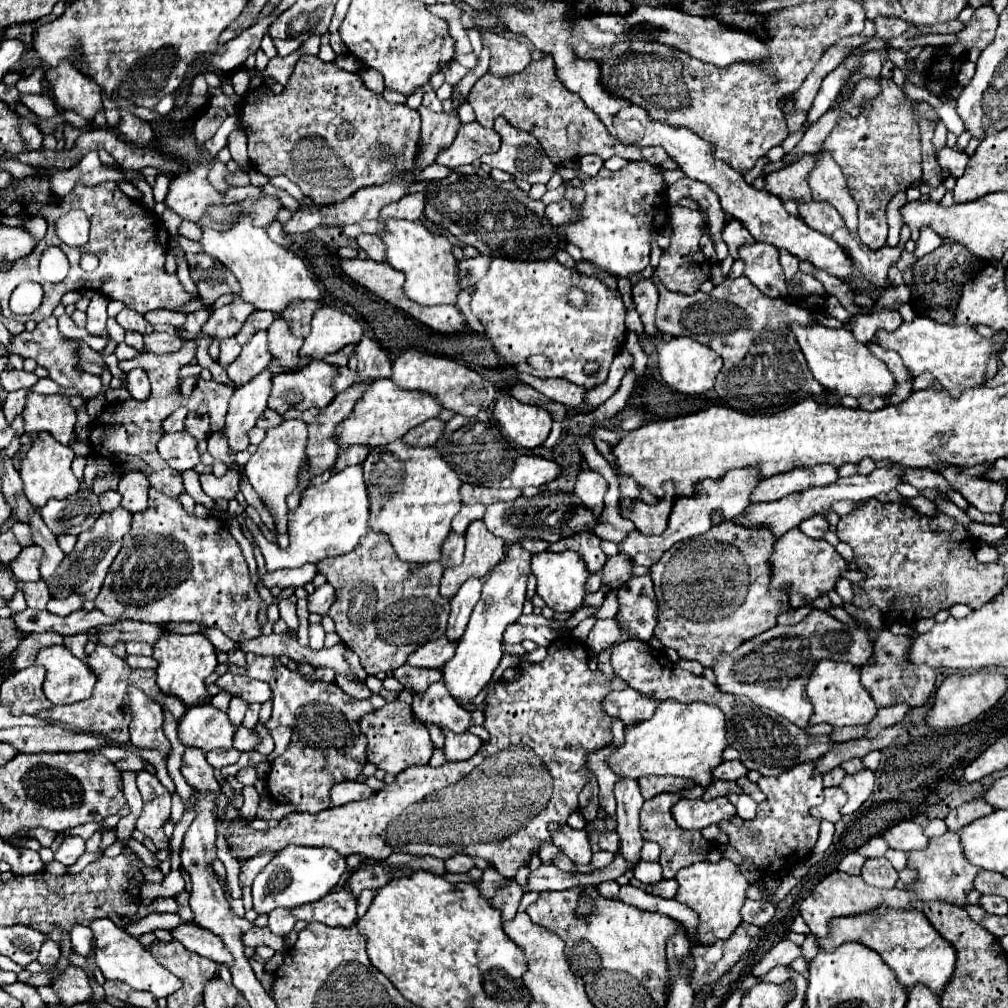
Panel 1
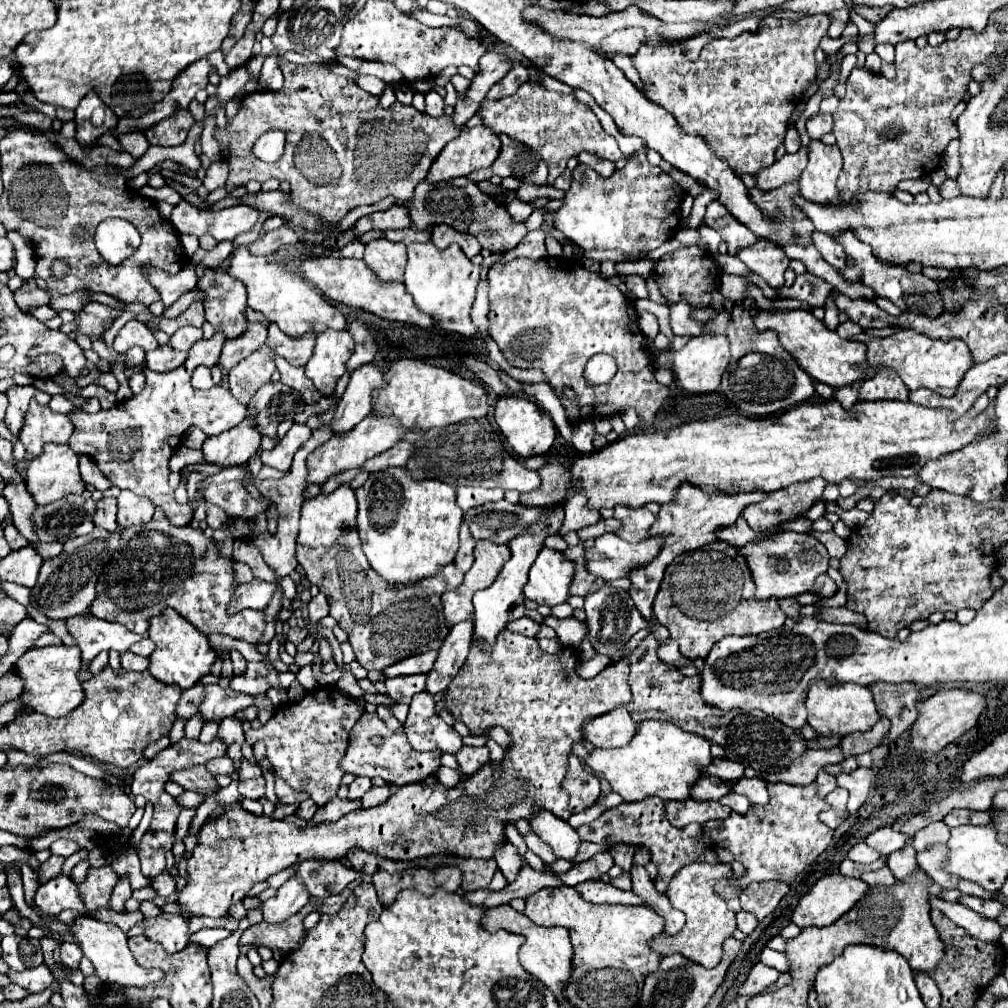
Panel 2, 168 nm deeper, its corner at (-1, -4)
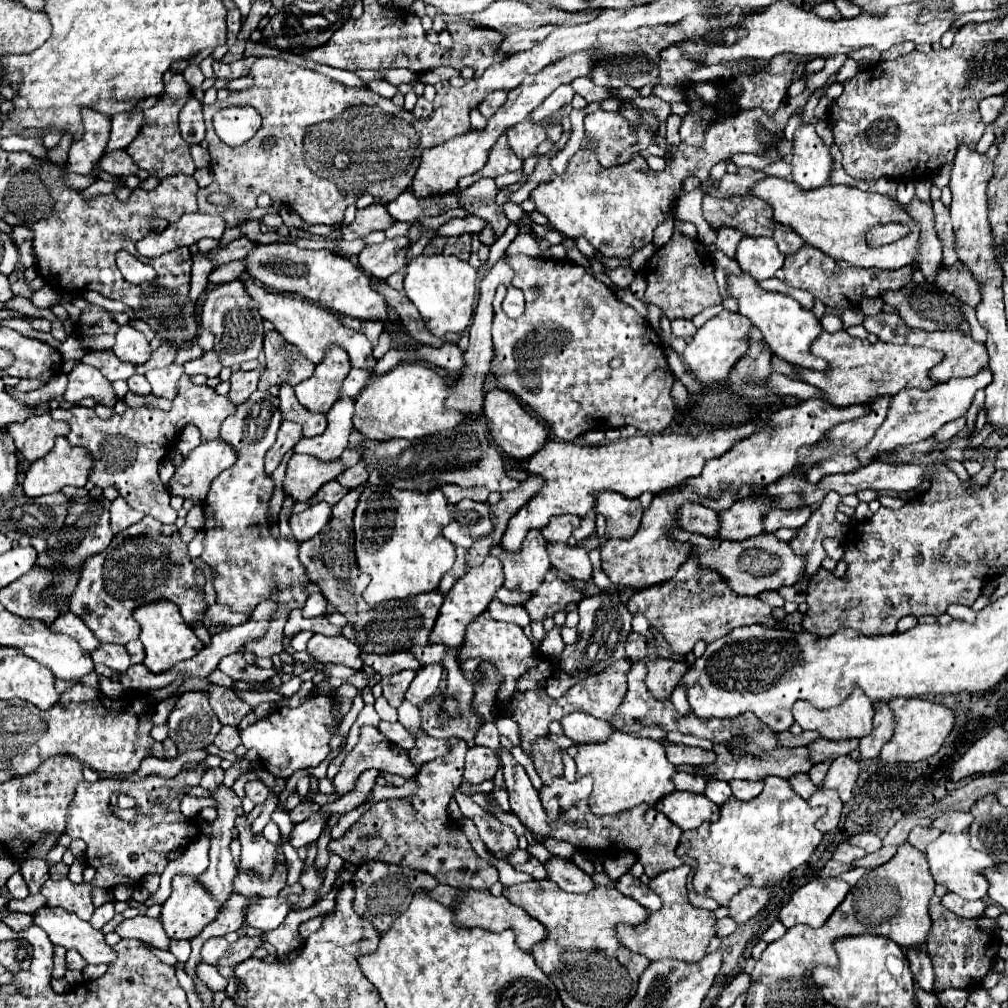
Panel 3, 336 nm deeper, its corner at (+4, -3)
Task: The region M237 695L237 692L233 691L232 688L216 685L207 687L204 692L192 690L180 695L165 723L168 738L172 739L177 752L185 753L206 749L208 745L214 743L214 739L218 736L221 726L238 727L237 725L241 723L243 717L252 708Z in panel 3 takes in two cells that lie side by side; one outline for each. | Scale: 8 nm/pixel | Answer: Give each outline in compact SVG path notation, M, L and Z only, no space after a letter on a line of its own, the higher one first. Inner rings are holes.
M211 685L204 693L210 697L211 708L222 726L238 727L243 717L252 709L232 688Z
M187 691L177 699L165 723L178 753L206 749L221 729L207 693Z

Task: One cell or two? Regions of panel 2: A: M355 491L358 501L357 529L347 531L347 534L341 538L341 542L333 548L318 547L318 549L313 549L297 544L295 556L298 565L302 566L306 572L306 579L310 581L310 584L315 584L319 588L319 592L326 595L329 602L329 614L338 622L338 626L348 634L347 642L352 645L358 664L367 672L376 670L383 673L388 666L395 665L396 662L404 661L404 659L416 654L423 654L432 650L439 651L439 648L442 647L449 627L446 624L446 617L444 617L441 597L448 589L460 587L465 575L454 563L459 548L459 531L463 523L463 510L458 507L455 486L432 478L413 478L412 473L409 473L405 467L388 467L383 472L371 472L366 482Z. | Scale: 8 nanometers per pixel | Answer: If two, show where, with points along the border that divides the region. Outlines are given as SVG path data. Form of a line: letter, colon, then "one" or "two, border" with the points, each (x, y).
A: two, border (356, 530), (367, 562), (390, 584), (414, 583), (436, 573), (447, 563), (453, 563)

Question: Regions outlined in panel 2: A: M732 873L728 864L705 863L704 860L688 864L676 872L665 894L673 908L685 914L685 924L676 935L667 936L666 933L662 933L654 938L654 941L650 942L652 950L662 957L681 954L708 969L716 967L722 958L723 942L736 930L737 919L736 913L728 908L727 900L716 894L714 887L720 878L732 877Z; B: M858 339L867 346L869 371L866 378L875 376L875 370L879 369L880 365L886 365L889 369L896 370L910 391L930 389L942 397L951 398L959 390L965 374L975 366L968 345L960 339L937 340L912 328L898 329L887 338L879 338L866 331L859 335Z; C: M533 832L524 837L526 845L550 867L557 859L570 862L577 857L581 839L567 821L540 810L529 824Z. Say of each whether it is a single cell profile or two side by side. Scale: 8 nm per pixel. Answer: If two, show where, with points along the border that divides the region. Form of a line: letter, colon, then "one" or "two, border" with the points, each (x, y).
A: one
B: one
C: two, border (532, 832), (552, 850), (557, 858)

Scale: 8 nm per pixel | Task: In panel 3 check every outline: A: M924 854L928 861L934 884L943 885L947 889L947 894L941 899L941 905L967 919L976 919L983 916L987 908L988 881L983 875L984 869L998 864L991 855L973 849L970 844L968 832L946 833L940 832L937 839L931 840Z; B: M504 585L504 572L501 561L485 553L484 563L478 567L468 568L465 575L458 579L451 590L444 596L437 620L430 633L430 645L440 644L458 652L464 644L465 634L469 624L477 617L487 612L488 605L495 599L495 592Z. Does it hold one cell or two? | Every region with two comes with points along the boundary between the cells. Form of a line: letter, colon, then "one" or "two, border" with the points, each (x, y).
A: two, border (948, 892), (955, 892), (968, 899), (986, 899)
B: one

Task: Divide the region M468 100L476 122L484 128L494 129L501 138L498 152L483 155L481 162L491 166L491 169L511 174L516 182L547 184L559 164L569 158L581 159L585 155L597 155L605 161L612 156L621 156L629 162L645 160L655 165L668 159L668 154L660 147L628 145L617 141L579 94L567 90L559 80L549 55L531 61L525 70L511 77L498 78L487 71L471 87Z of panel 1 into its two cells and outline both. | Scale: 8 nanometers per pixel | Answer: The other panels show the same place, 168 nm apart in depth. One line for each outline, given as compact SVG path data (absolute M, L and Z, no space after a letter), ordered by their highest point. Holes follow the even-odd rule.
M549 55L531 61L525 70L511 77L498 78L487 71L471 87L468 100L476 115L476 122L481 126L494 129L496 118L505 118L510 126L533 135L555 167L569 158L578 160L585 155L597 155L605 161L612 156L621 156L629 162L645 160L655 165L668 159L668 154L660 147L628 145L617 141L579 94L567 90L559 80Z
M502 117L496 118L494 130L501 138L501 145L498 152L483 155L480 158L483 164L488 164L491 169L498 169L511 174L516 182L525 181L531 185L547 184L549 182L549 179L556 173L557 168L533 135L510 126Z

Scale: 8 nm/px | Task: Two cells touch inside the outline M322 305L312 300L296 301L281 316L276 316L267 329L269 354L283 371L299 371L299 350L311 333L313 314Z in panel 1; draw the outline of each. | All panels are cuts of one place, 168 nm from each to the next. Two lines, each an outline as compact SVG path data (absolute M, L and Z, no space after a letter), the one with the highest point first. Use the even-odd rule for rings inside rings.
M296 301L282 312L285 322L288 322L291 333L298 338L304 339L311 333L311 322L313 314L322 303L317 301Z
M276 316L276 320L266 332L271 359L278 362L277 366L280 366L283 371L299 371L299 350L304 339L295 337L291 333L288 322L285 322L282 316Z

